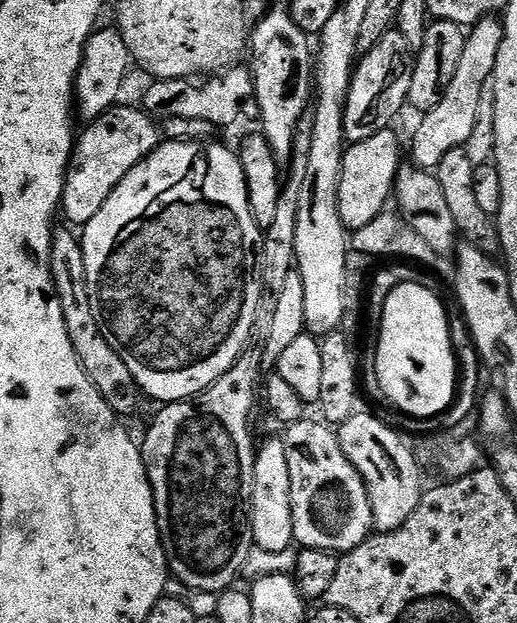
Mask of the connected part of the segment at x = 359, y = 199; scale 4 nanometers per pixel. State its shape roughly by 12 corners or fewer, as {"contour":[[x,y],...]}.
{"contour":[[394,128],[344,148],[337,211],[344,229],[388,208],[401,164]]}

